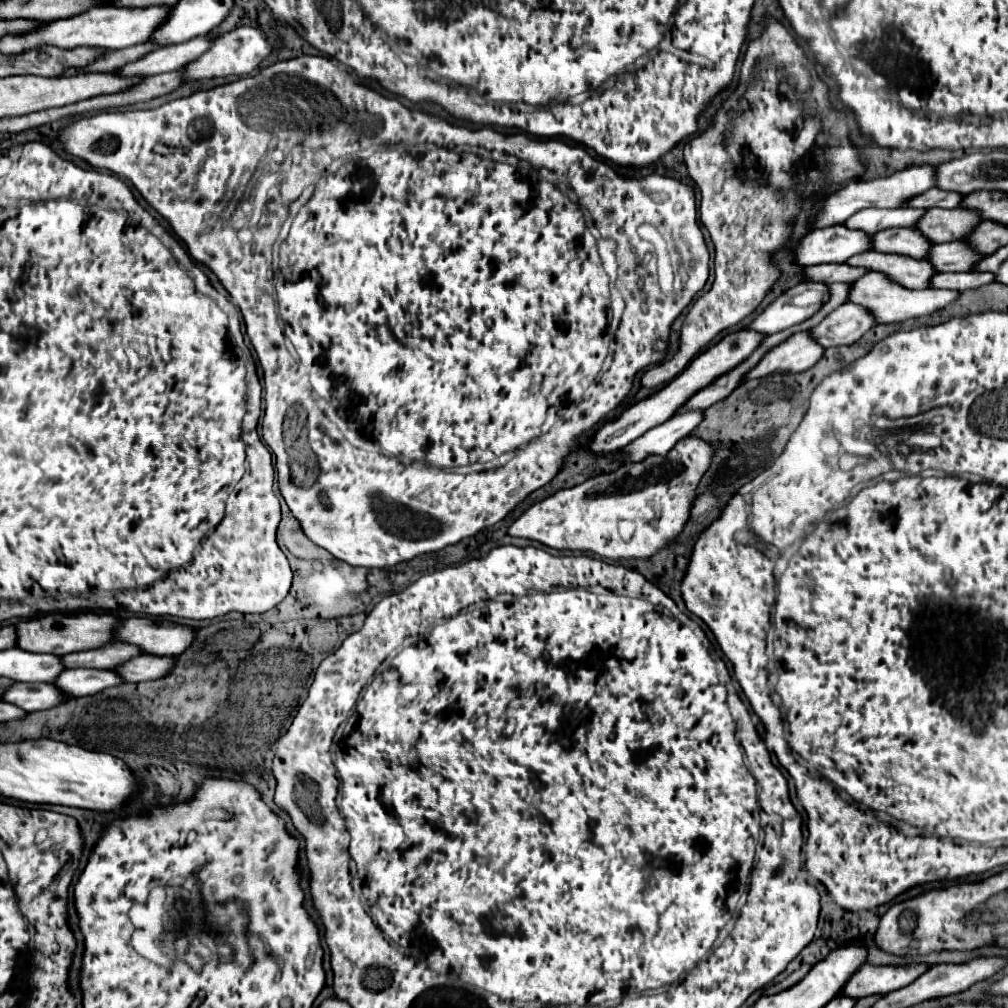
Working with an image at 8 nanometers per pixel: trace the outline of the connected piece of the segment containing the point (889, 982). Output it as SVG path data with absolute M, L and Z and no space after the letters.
M911 963L911 965L885 965L885 967L873 967L863 965L843 987L843 993L855 999L867 997L867 995L887 995L891 991L897 991L901 987L907 987L917 977L921 977L929 967L925 963Z

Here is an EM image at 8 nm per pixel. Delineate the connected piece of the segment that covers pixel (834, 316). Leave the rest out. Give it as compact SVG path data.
M845 303L837 307L831 315L827 315L815 329L811 329L811 335L827 349L839 345L853 345L871 327L875 327L875 323L869 311L865 311L865 307Z

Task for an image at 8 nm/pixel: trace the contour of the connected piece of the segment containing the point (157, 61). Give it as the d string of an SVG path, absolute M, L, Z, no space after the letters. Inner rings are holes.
M201 35L197 39L191 39L189 43L179 43L177 47L161 47L145 57L141 57L139 61L125 65L119 71L119 75L149 77L149 75L159 75L165 71L177 71L177 69L185 67L185 63L191 63L193 59L197 59L197 55L209 51L209 47L213 45L213 39L217 39L217 37Z

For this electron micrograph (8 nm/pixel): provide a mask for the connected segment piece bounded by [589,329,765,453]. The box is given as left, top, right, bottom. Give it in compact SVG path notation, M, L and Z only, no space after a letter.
M741 329L735 333L725 335L717 345L705 349L703 353L699 353L687 367L685 371L681 371L681 375L677 375L669 385L665 385L661 391L653 393L651 397L635 403L633 407L629 407L627 411L623 411L615 421L603 425L597 435L593 437L593 441L589 443L589 447L595 453L609 453L609 451L617 451L625 445L629 445L631 441L635 441L637 437L641 437L643 433L647 433L649 429L665 423L667 419L671 419L683 405L685 401L691 399L691 395L695 395L697 391L705 389L709 383L713 383L715 379L719 379L721 375L725 375L725 371L731 371L733 367L737 367L737 363L743 363L757 347L757 343L761 343L761 339L765 339L765 335L753 331L753 329Z

